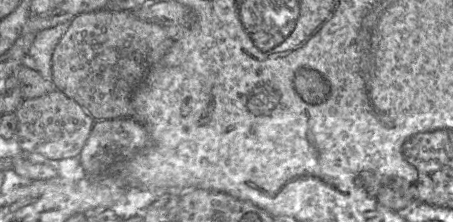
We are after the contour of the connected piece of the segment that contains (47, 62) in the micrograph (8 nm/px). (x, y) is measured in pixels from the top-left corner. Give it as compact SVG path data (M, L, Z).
M66 21L38 32L28 53L30 57L26 56L23 64L36 69L44 78L52 80L52 55L70 23L71 21Z

